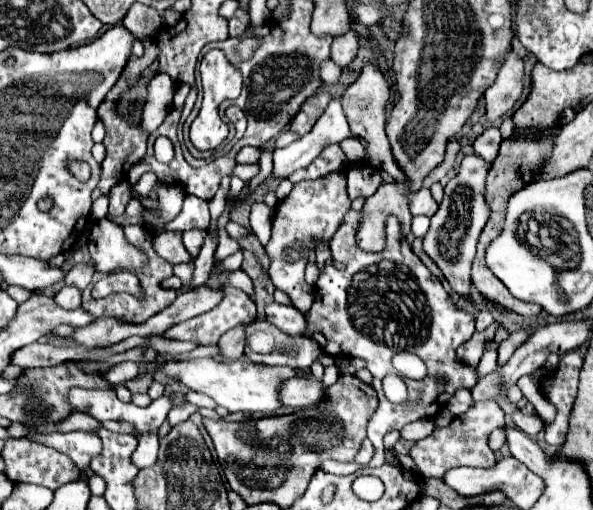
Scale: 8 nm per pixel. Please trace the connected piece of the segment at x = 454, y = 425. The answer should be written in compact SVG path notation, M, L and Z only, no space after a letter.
M488 399L488 401L474 403L466 413L454 417L450 425L434 429L432 435L418 441L410 449L410 457L418 465L418 471L422 477L438 477L440 479L446 471L459 466L490 469L492 465L496 465L496 455L488 447L488 435L492 433L492 429L502 427L502 425L504 425L504 411L498 405L498 401Z

